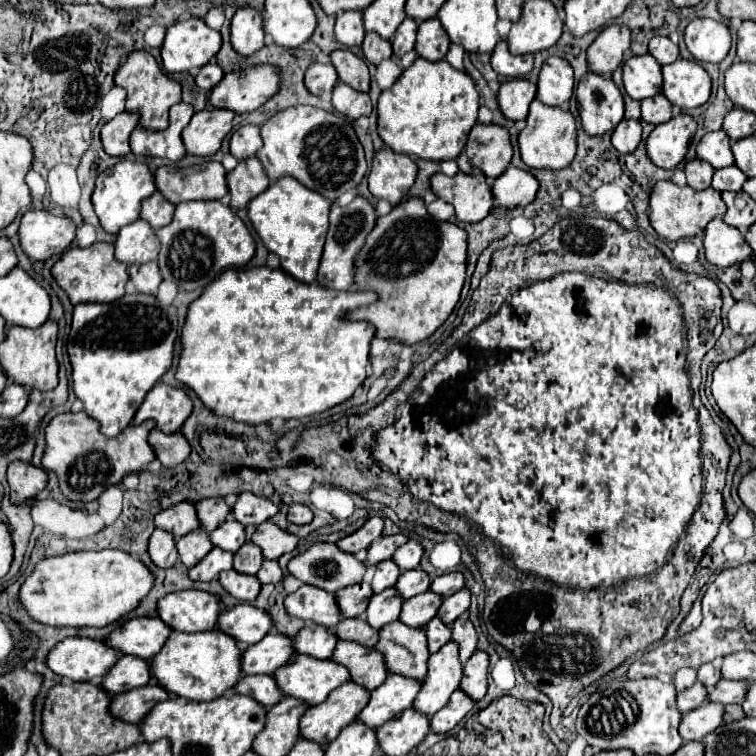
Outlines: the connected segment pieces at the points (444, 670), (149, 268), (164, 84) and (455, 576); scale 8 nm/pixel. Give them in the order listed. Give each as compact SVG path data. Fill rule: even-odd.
M448 642L428 658L428 672L416 700L412 702L412 708L432 718L440 708L448 704L450 694L458 690L460 678L462 664L458 660L456 644Z
M156 262L130 264L128 274L130 274L130 280L134 282L134 286L138 288L138 292L144 292L144 294L156 294L158 292L162 276L160 276Z
M136 50L130 52L124 66L120 66L120 70L114 76L114 82L122 88L128 90L128 100L126 100L126 110L128 112L136 112L140 114L140 126L148 128L148 130L164 130L168 128L168 110L172 104L178 104L182 98L182 88L176 80L172 80L170 76L166 76L156 58L146 52L146 50Z
M448 572L442 576L436 576L430 584L430 590L442 598L456 594L458 590L464 588L464 576L460 572Z

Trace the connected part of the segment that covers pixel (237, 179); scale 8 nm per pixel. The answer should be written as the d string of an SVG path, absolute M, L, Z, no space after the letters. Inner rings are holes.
M256 156L238 162L238 166L228 172L228 190L232 196L230 206L234 210L246 208L252 198L262 194L270 184L260 160Z

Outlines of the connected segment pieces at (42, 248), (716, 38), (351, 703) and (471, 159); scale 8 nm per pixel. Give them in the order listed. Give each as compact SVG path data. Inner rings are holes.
M28 210L20 222L20 246L30 260L48 260L62 254L76 236L76 224L46 210Z
M696 18L686 26L684 42L698 62L722 62L732 46L732 36L724 22Z
M346 682L336 688L322 704L308 708L300 718L300 738L328 746L344 726L356 720L358 712L366 706L370 694Z
M476 124L468 136L464 152L456 158L460 172L480 168L488 180L498 178L512 160L512 144L508 130L498 124Z

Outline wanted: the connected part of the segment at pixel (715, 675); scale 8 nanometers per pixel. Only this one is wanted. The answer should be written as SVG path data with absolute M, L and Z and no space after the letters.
M702 664L698 668L698 682L702 682L708 690L712 686L716 686L716 682L720 680L720 670L714 664Z

